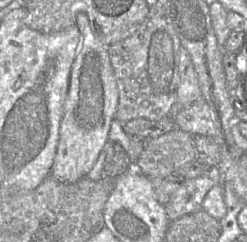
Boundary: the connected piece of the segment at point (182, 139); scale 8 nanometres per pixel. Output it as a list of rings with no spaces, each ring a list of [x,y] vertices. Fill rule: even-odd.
[[[176,128],[148,141],[134,165],[149,178],[166,178],[196,158],[193,135]]]

